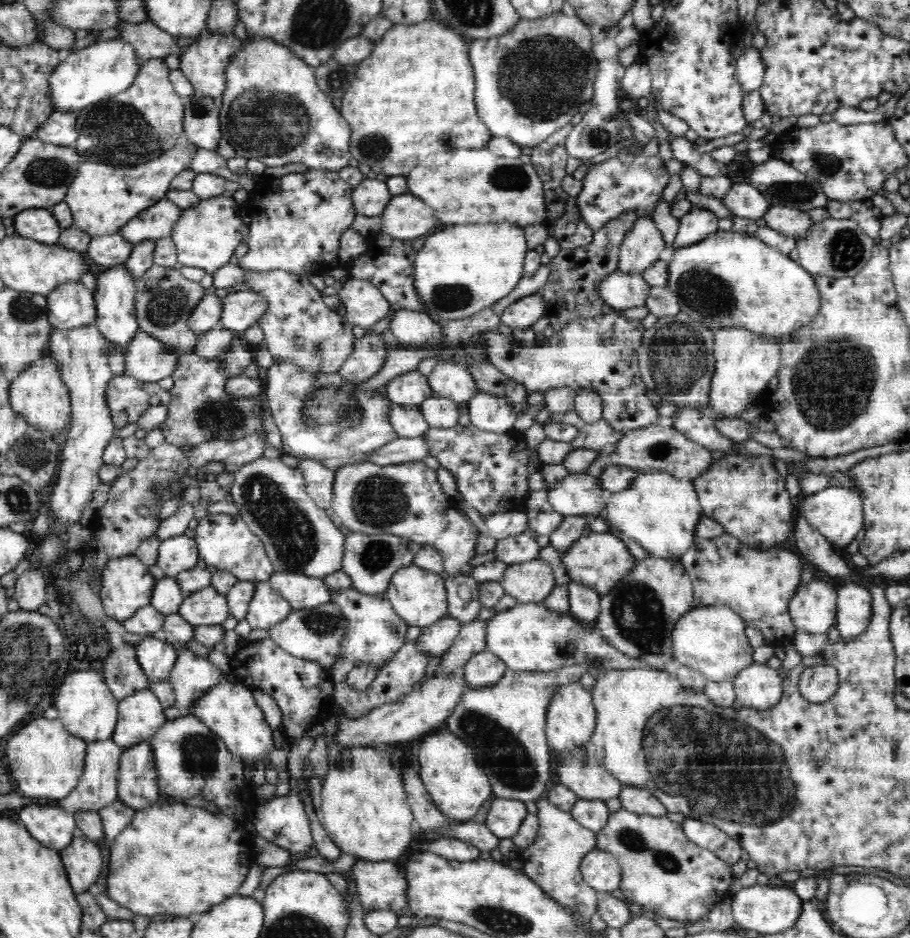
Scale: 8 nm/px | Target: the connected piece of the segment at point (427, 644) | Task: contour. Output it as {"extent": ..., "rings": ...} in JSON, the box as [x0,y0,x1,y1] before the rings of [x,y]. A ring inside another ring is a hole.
{"extent":[417,616,462,656],"rings":[[[444,616],[432,626],[422,630],[421,635],[417,638],[418,648],[429,656],[438,656],[444,654],[452,642],[459,635],[459,628],[462,624],[451,616]]]}

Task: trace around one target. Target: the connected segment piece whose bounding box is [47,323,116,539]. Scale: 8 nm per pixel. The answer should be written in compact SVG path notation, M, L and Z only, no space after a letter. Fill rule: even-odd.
M92 323L73 329L54 329L49 336L48 355L53 355L57 362L60 376L70 391L72 403L71 428L66 438L66 446L60 452L60 473L50 496L50 515L54 519L52 535L65 536L67 528L78 522L82 510L87 508L93 499L94 491L101 483L99 470L104 465L103 454L106 446L116 432L113 424L113 414L110 413L106 401L106 388L114 378L114 373L108 364L106 352L108 343L105 336Z

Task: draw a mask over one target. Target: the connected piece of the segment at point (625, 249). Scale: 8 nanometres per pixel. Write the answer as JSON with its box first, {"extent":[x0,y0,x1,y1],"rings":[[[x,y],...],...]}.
{"extent":[617,219,666,275],"rings":[[[636,219],[619,251],[617,270],[623,274],[642,275],[652,264],[658,263],[666,246],[653,219]]]}

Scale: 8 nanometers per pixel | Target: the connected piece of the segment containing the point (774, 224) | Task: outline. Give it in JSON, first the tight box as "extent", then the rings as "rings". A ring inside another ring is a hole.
{"extent":[762,205,813,239],"rings":[[[772,205],[762,217],[766,220],[767,226],[795,239],[804,238],[813,224],[808,211],[775,205]]]}

